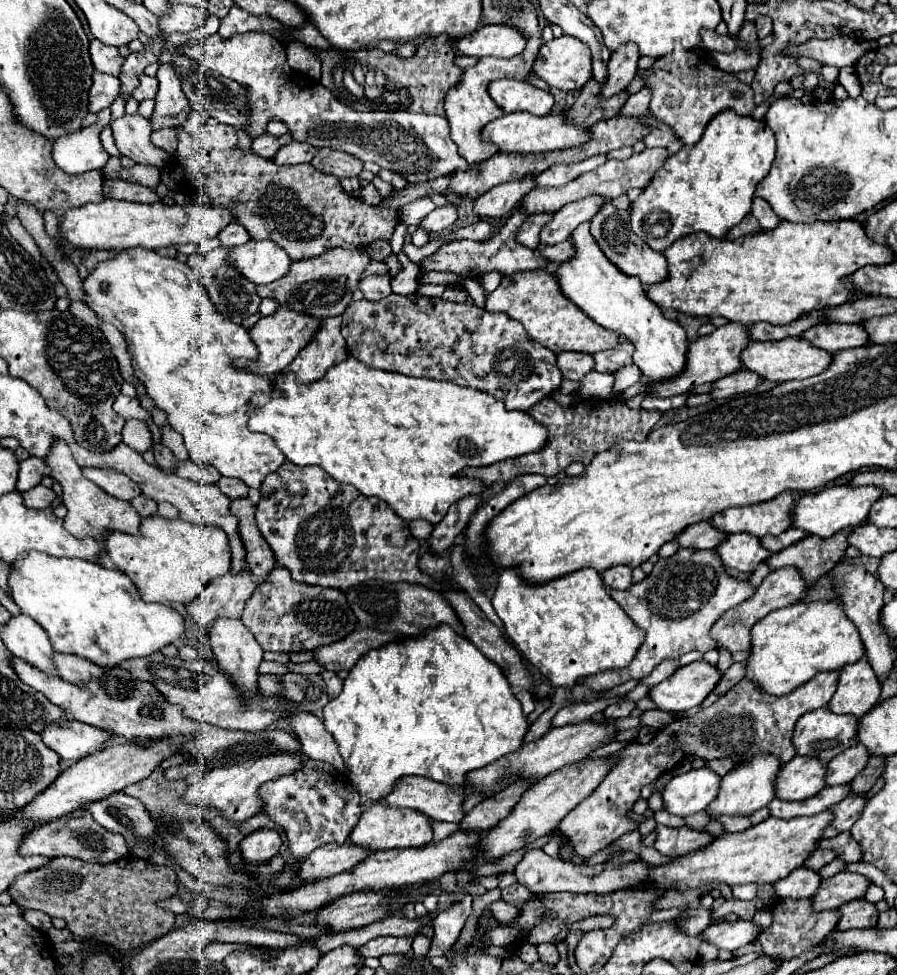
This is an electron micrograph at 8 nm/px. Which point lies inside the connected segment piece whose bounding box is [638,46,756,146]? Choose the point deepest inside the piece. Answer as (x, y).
(687, 92)

